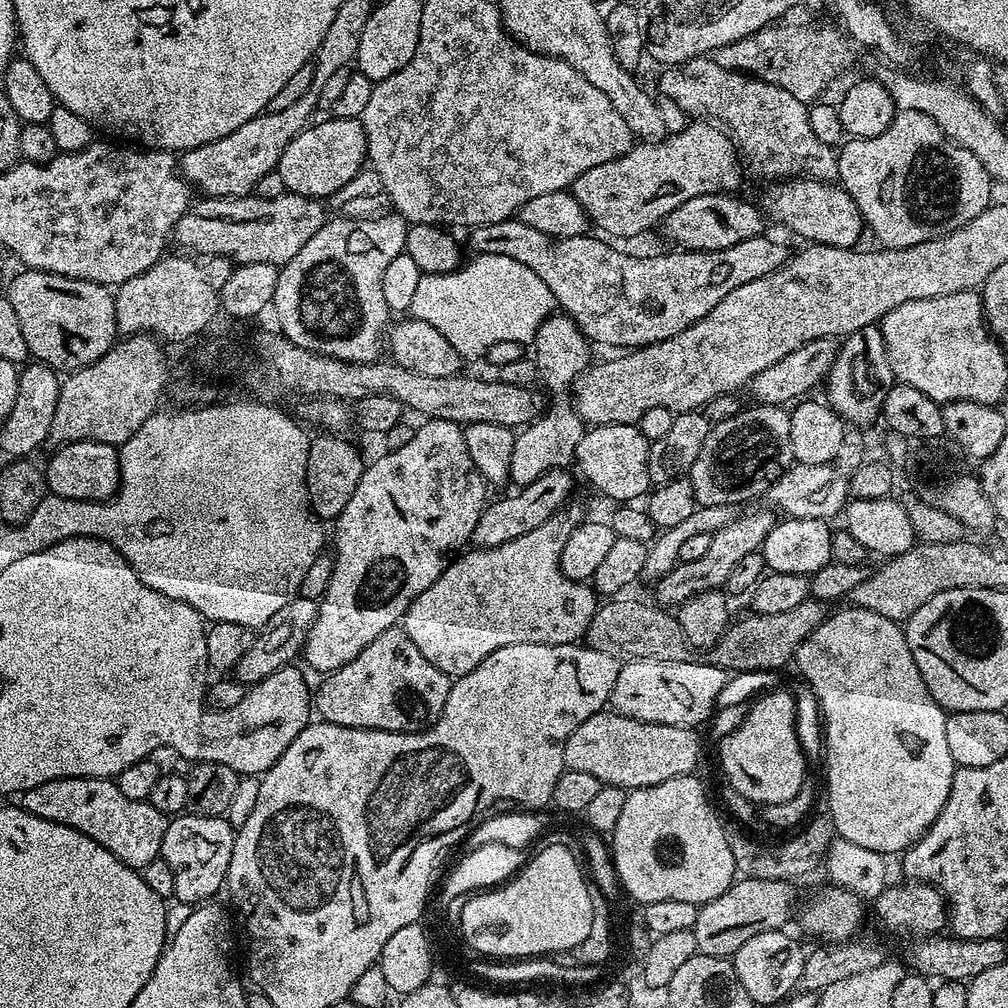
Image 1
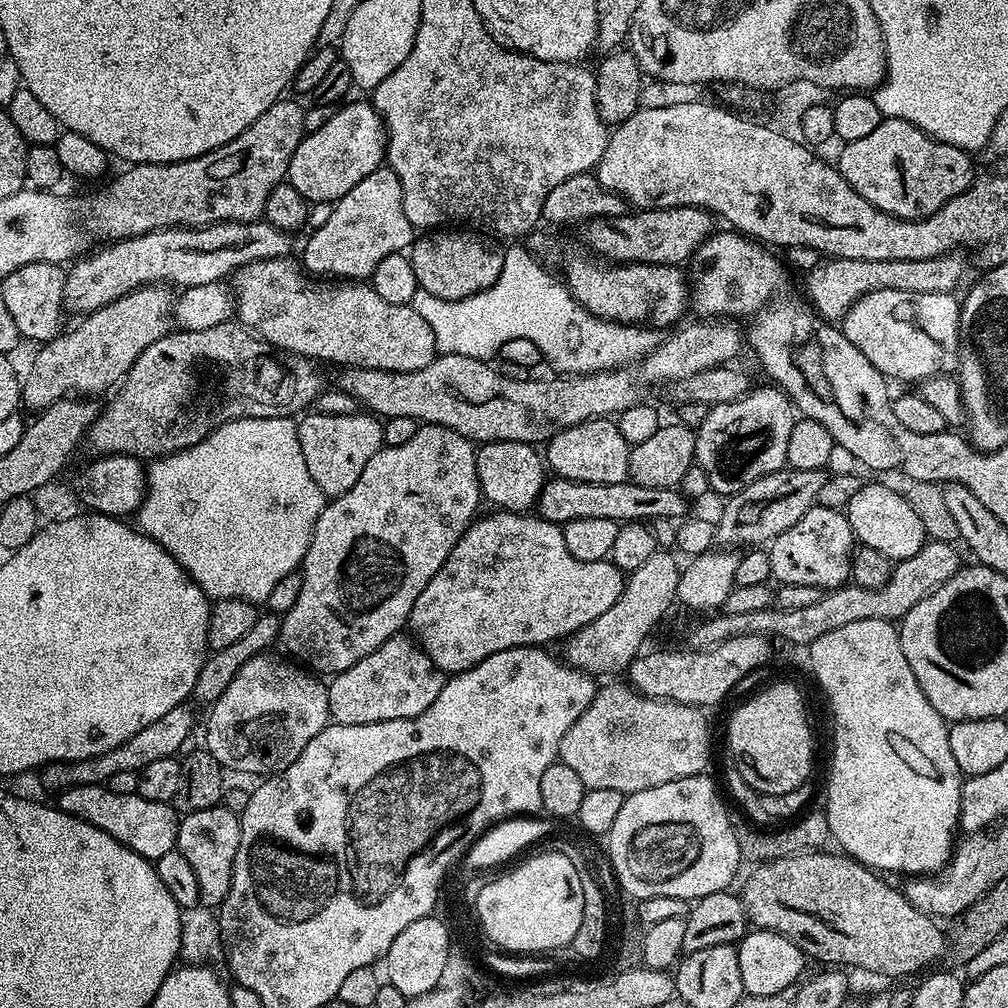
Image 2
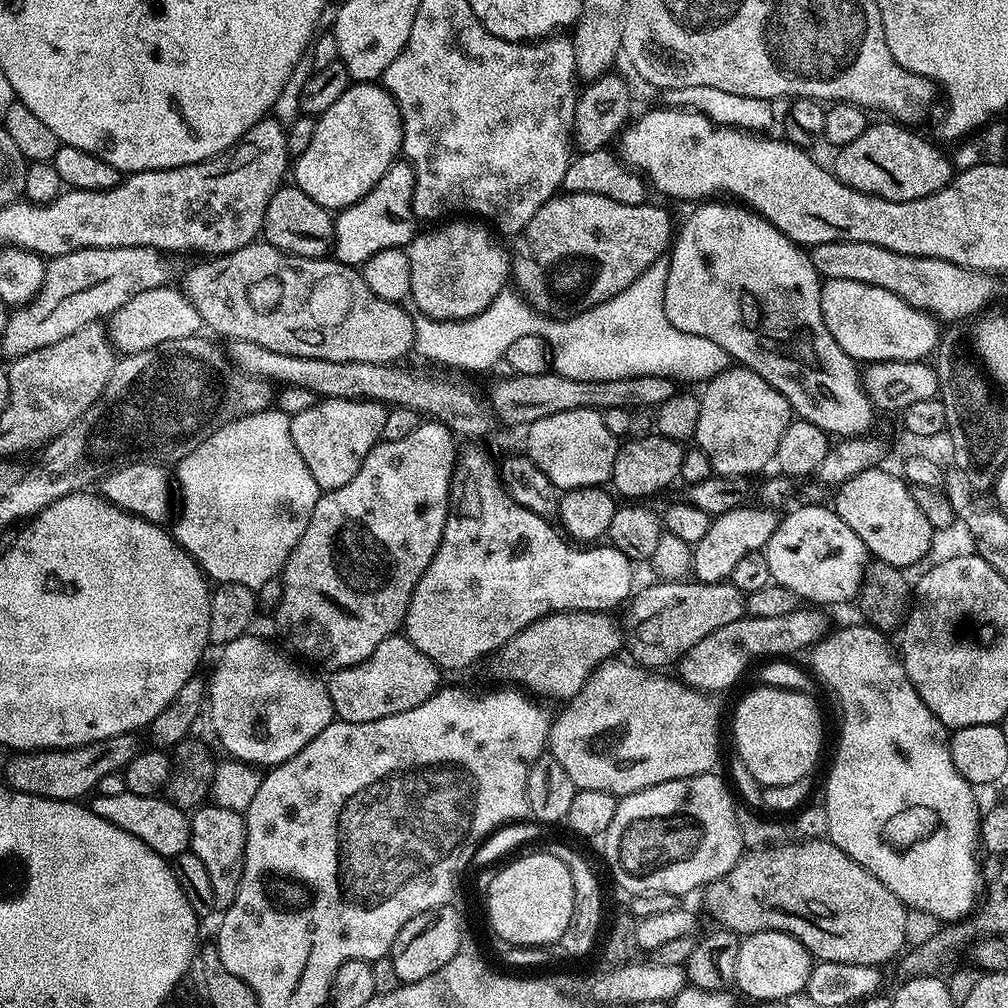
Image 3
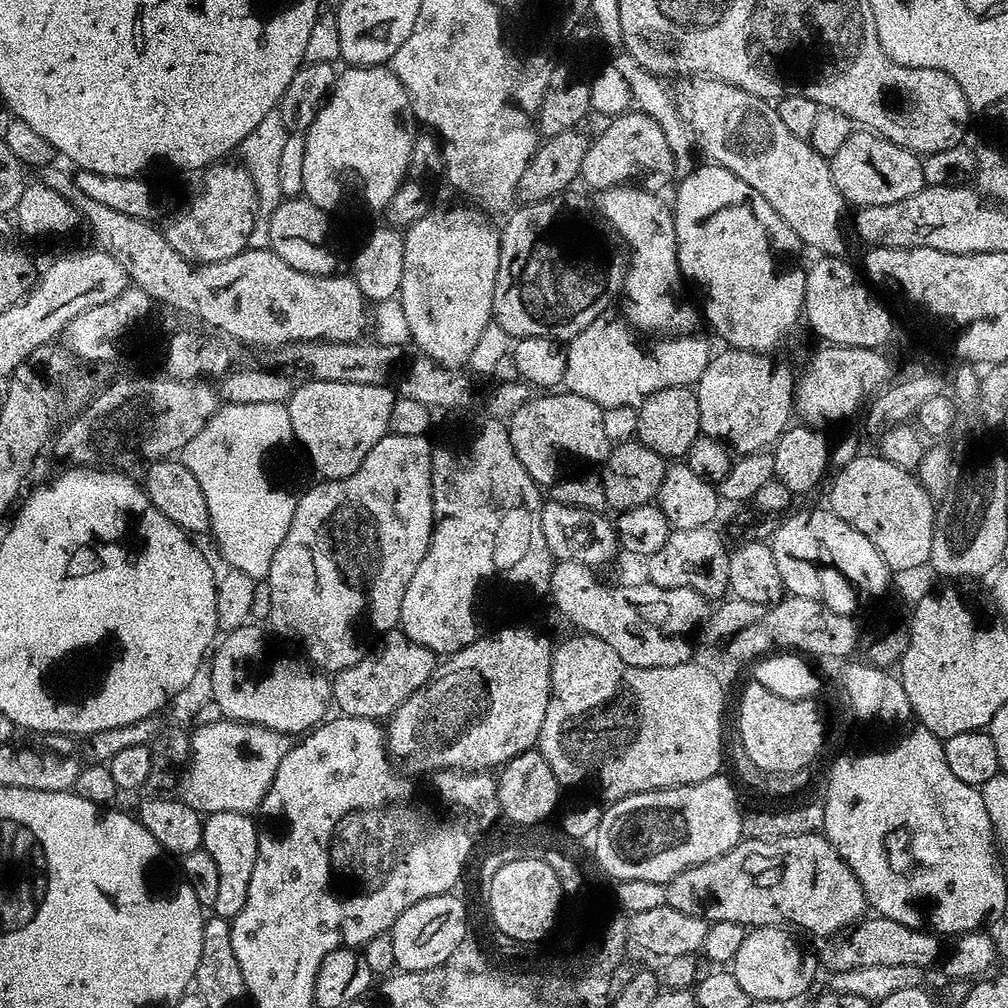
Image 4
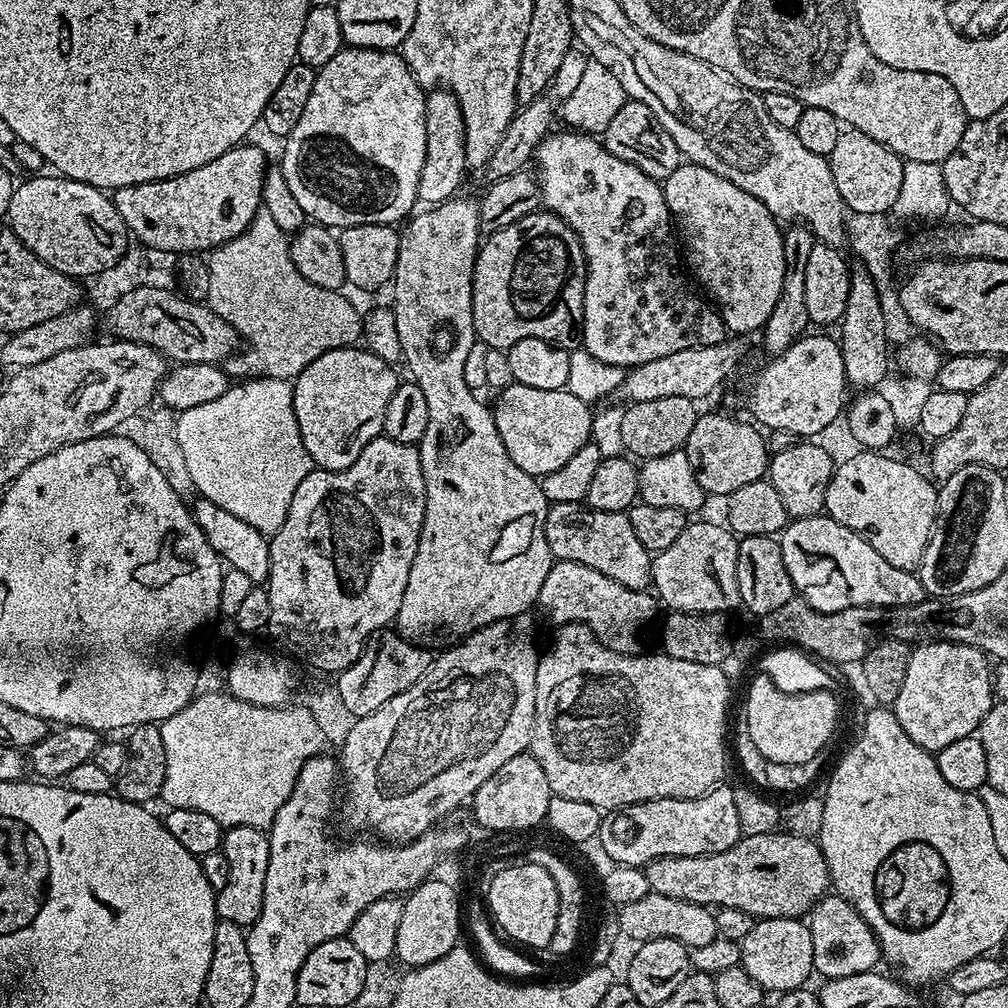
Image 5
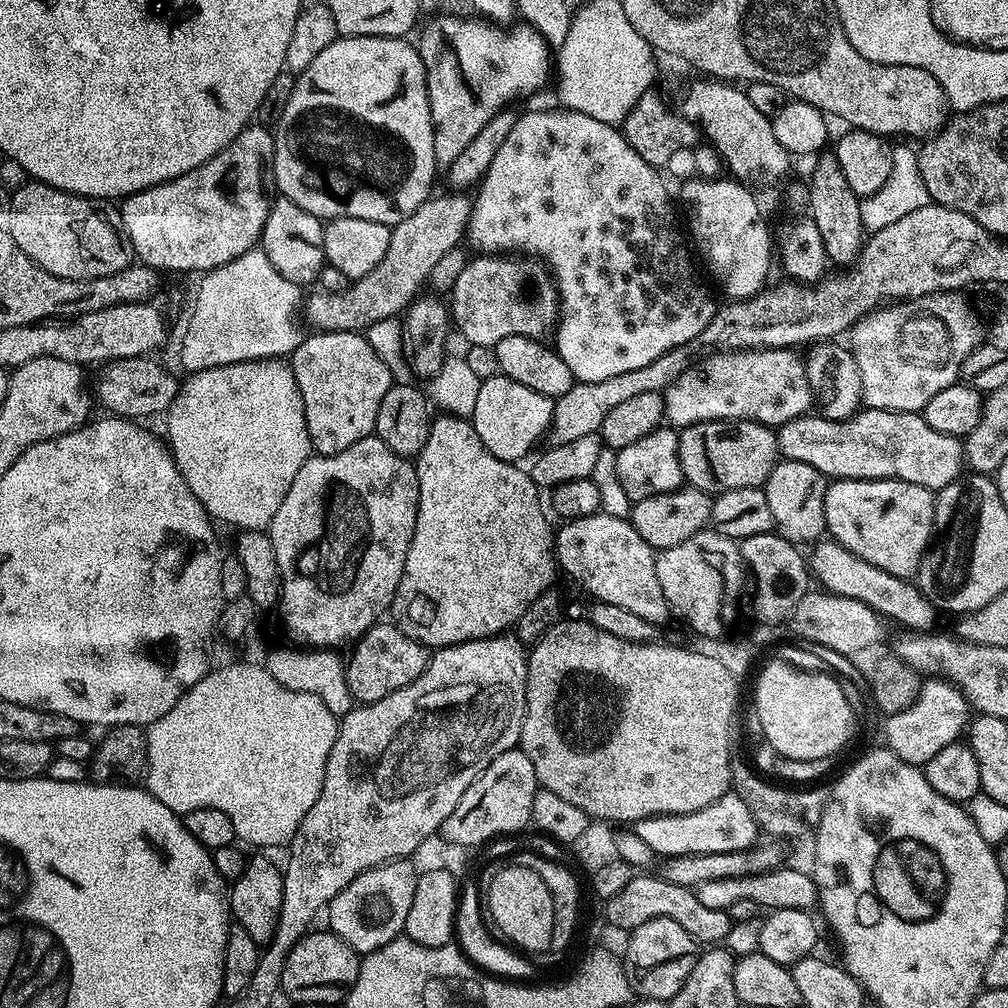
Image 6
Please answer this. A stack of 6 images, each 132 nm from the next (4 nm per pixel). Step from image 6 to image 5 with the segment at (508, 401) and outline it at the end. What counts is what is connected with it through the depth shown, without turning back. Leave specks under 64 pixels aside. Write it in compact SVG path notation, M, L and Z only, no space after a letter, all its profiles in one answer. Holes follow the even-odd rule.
M513 382L499 389L497 396L500 397L494 403L492 417L498 426L498 434L502 434L502 446L506 446L506 454L510 454L514 466L518 466L518 470L526 470L526 474L539 478L558 470L558 466L562 466L575 451L591 441L593 409L588 409L591 408L589 401L578 398L568 388L536 390L534 386Z

